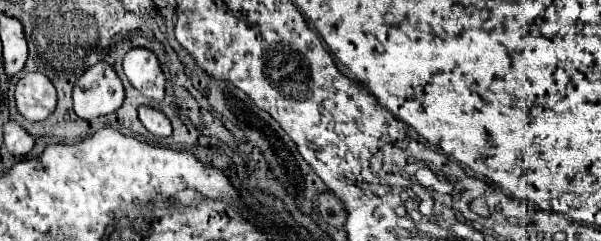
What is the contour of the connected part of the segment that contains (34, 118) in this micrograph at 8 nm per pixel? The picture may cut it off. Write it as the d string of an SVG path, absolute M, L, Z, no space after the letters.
M26 74L16 86L18 112L30 122L42 122L56 110L58 98L52 82L44 74Z

